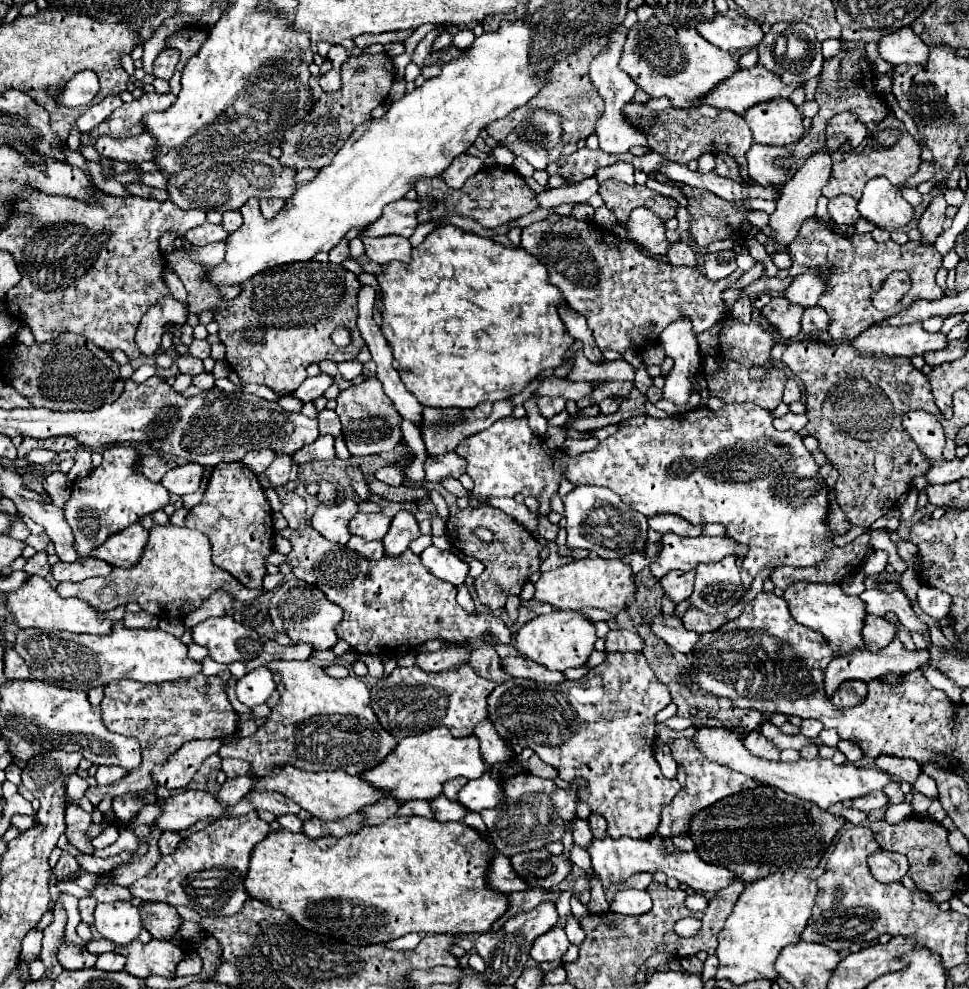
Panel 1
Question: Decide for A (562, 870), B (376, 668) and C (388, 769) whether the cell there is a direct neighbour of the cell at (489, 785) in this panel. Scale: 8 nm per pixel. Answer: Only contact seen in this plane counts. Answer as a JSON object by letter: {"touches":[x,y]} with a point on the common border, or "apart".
{"A":"apart","B":"apart","C":{"touches":[478,776]}}

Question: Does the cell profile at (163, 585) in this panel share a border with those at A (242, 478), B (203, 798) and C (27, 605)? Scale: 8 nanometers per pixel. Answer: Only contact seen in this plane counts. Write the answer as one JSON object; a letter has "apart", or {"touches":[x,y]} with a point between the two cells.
{"A":{"touches":[216,564]},"B":"apart","C":{"touches":[86,602]}}

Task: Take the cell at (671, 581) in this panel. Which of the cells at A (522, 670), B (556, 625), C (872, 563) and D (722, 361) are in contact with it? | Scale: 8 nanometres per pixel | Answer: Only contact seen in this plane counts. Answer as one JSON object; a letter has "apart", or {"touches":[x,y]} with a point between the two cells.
{"A":"apart","B":"apart","C":"apart","D":"apart"}

